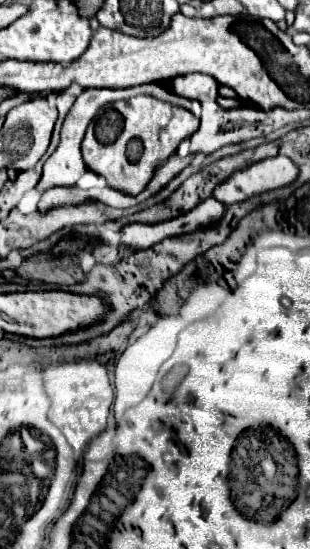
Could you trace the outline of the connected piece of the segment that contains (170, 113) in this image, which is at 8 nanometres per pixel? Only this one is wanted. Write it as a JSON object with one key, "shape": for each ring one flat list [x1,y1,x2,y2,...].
{"shape":[[136,96,124,102,112,102,98,110,82,140,82,156,90,170,108,180,108,186,138,194,150,182,154,170,196,130,198,118,190,110,152,96]]}

